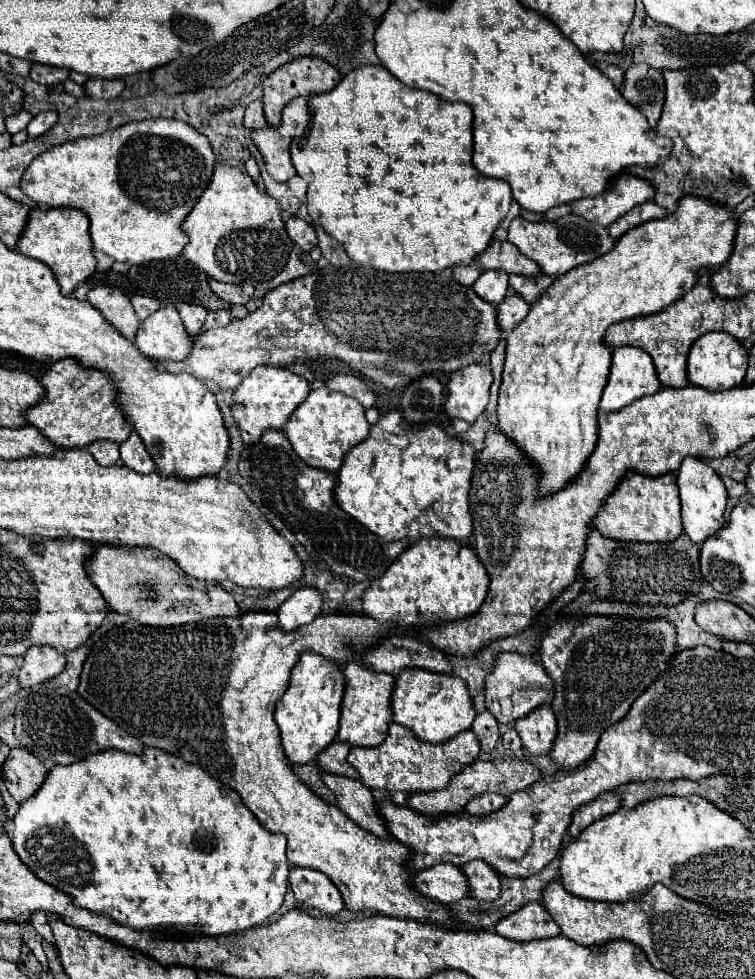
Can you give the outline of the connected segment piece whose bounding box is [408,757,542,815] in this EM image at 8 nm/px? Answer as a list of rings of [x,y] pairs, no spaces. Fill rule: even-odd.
[[[518,757],[476,759],[472,765],[466,765],[456,777],[452,777],[448,787],[444,787],[440,791],[428,791],[428,793],[414,793],[414,795],[410,795],[408,797],[408,807],[416,809],[420,813],[426,813],[426,815],[460,813],[460,811],[464,811],[466,803],[472,797],[480,795],[480,793],[500,793],[500,795],[508,797],[514,791],[522,791],[522,789],[530,787],[538,779],[542,779],[540,767],[536,767],[534,763],[530,763],[526,759],[518,759]]]

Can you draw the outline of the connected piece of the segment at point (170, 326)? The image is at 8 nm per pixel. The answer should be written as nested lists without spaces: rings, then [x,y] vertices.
[[[166,305],[142,321],[134,345],[158,361],[182,361],[190,355],[192,337],[186,333],[174,305]]]

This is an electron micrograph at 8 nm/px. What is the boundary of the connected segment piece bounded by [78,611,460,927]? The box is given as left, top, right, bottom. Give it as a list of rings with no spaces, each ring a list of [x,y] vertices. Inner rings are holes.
[[[248,611],[244,613],[242,617],[236,617],[236,619],[230,619],[230,617],[214,617],[214,619],[204,619],[204,621],[196,621],[196,623],[186,623],[186,625],[176,625],[176,627],[166,627],[166,629],[154,629],[150,625],[142,625],[140,621],[134,621],[134,619],[128,619],[126,623],[120,623],[116,627],[112,627],[110,631],[106,631],[92,647],[85,663],[84,671],[82,671],[82,677],[80,677],[80,687],[78,687],[78,693],[90,703],[94,705],[100,713],[104,713],[106,717],[110,717],[114,723],[118,723],[124,731],[128,731],[130,735],[138,737],[144,745],[150,745],[150,747],[158,747],[158,749],[164,749],[168,753],[174,753],[178,757],[182,757],[184,761],[188,763],[196,763],[200,765],[202,769],[206,769],[214,779],[218,781],[224,781],[228,787],[232,787],[234,791],[240,793],[244,805],[256,815],[256,819],[262,823],[262,827],[266,827],[268,831],[272,833],[284,833],[288,837],[288,863],[292,867],[312,867],[316,871],[322,871],[324,875],[328,875],[332,879],[332,883],[340,889],[342,893],[342,899],[346,903],[346,909],[350,911],[368,911],[368,913],[380,913],[380,915],[392,915],[392,917],[400,917],[400,919],[414,919],[414,921],[426,921],[426,923],[436,923],[436,925],[442,925],[442,927],[460,927],[450,911],[436,903],[436,901],[430,901],[426,897],[422,897],[420,893],[414,891],[414,887],[410,885],[410,871],[406,867],[406,863],[410,861],[410,849],[406,845],[400,845],[396,839],[378,839],[376,835],[368,833],[366,829],[362,829],[360,825],[356,825],[354,821],[350,821],[350,817],[346,817],[344,811],[340,811],[336,805],[328,805],[324,803],[318,795],[312,793],[310,787],[302,785],[302,781],[298,781],[296,773],[292,771],[290,763],[286,761],[286,755],[284,755],[284,749],[280,745],[280,731],[278,731],[278,725],[274,721],[274,707],[278,703],[278,699],[284,695],[286,687],[288,687],[288,677],[290,677],[290,669],[294,667],[294,663],[300,659],[300,655],[308,649],[308,651],[314,651],[314,653],[320,653],[324,655],[326,659],[330,661],[336,661],[340,665],[348,663],[350,659],[360,659],[362,651],[366,647],[374,647],[382,637],[390,635],[392,629],[396,629],[396,625],[392,623],[382,623],[382,621],[376,621],[376,619],[370,619],[370,617],[362,617],[362,615],[348,615],[346,611],[340,611],[340,613],[330,613],[330,615],[320,615],[318,619],[314,619],[310,625],[306,625],[306,635],[296,635],[296,633],[284,633],[282,627],[278,625],[278,617],[270,611]],[[112,657],[118,657],[118,667],[110,667],[110,659]]]

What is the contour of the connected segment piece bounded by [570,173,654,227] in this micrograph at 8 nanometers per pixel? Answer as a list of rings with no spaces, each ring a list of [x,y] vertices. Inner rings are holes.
[[[622,173],[612,183],[614,187],[608,189],[602,197],[588,197],[570,203],[574,213],[602,227],[608,227],[636,205],[642,205],[654,197],[654,187],[650,187],[650,181],[642,181],[640,177]]]

